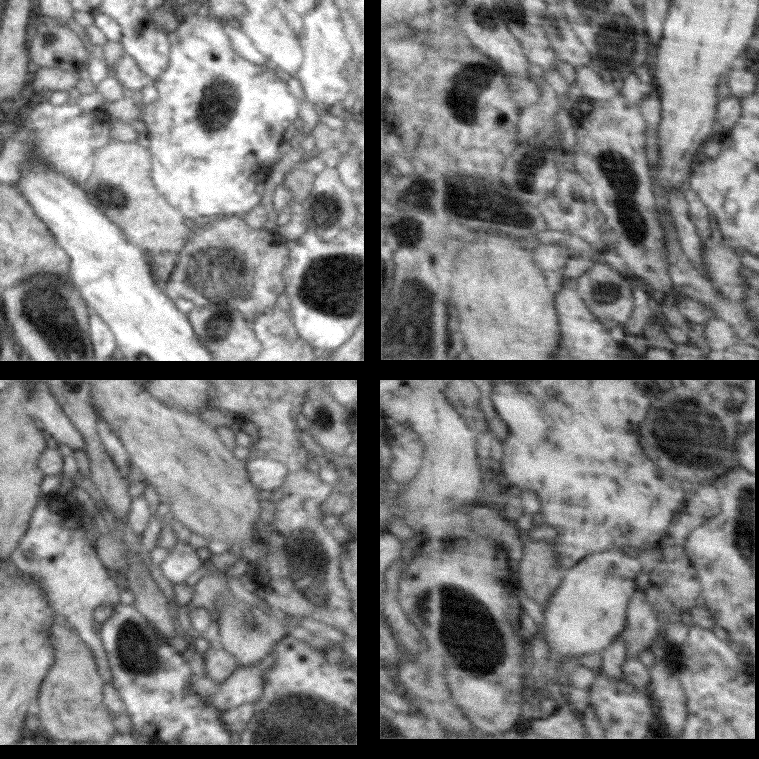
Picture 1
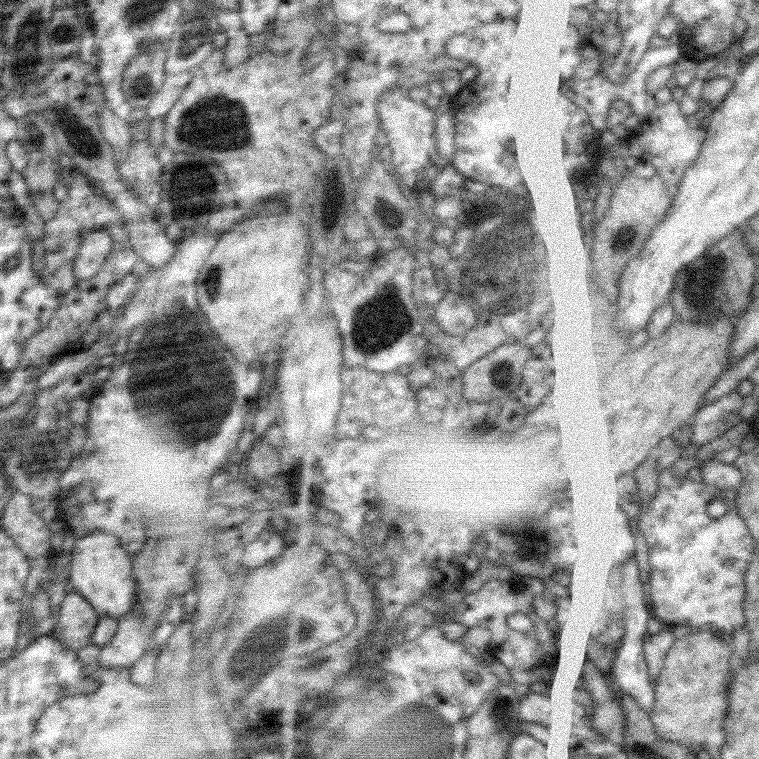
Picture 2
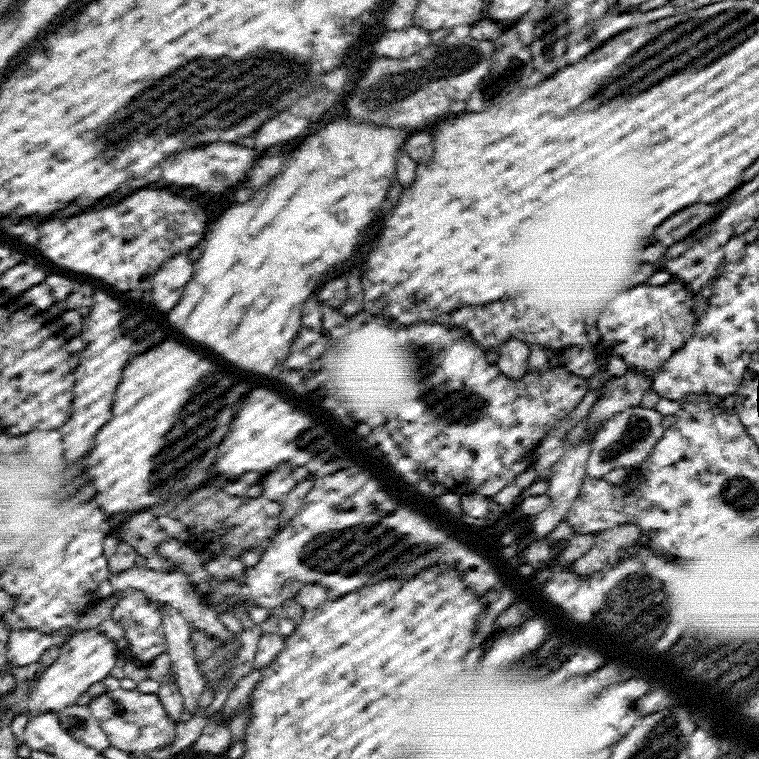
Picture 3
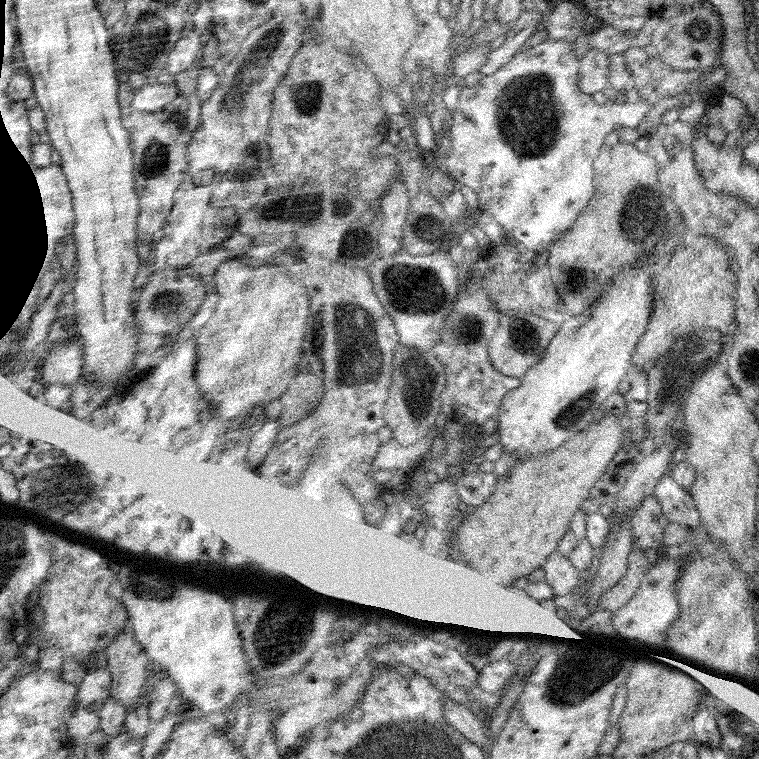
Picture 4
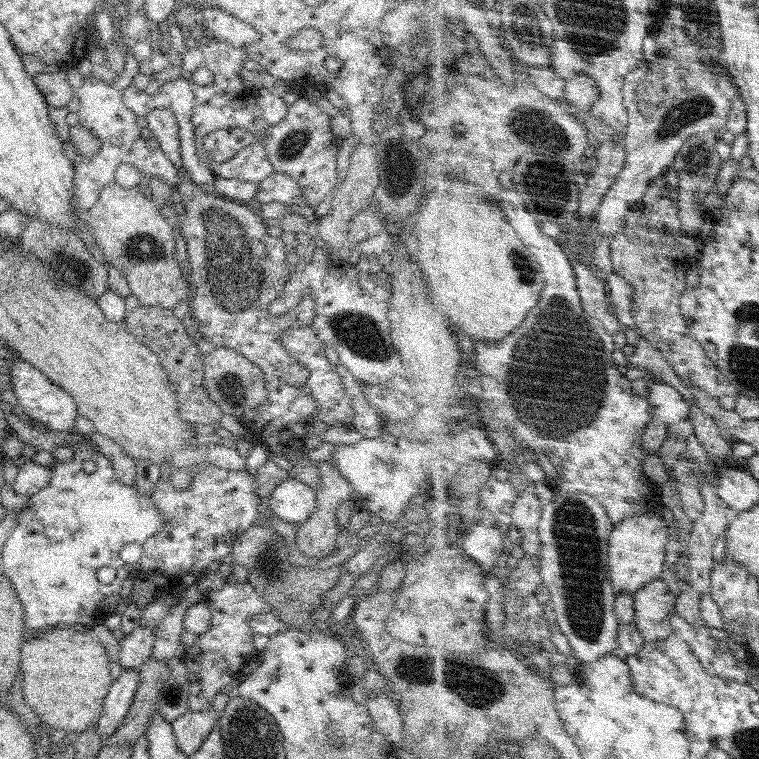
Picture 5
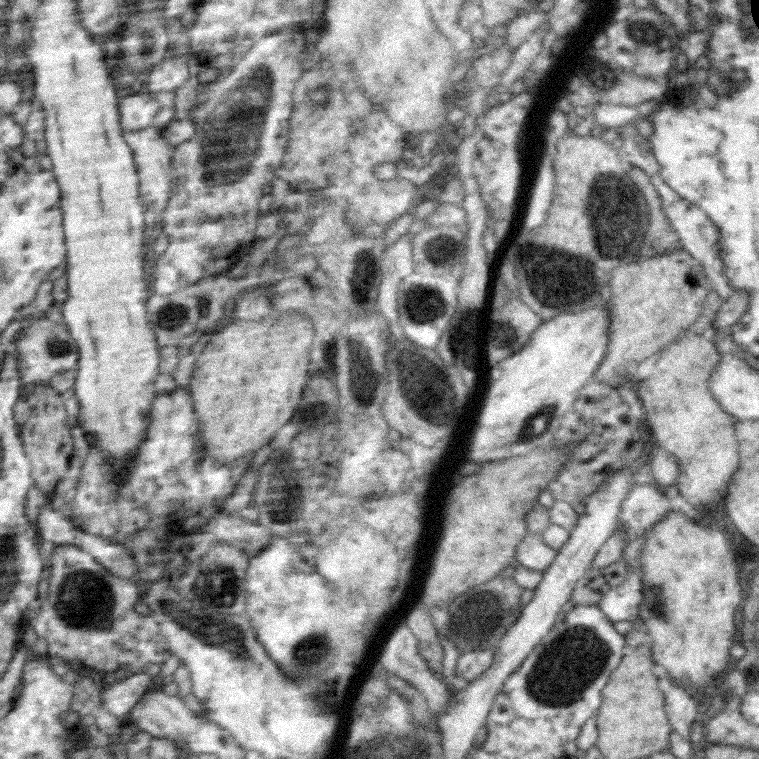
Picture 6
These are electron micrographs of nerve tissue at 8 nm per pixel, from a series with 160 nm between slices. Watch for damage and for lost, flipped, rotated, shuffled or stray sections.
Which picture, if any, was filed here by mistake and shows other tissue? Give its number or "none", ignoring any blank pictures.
3

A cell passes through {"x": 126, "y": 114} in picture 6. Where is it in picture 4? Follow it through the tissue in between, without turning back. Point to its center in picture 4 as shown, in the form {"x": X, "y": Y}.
{"x": 148, "y": 98}

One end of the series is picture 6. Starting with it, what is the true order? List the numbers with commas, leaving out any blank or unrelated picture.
6, 4, 1, 2, 5

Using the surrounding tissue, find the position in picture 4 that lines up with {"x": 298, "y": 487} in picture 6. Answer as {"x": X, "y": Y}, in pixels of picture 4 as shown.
{"x": 283, "y": 472}

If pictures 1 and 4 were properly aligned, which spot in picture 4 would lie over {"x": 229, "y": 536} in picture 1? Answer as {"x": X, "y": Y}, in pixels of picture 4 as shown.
{"x": 511, "y": 551}

